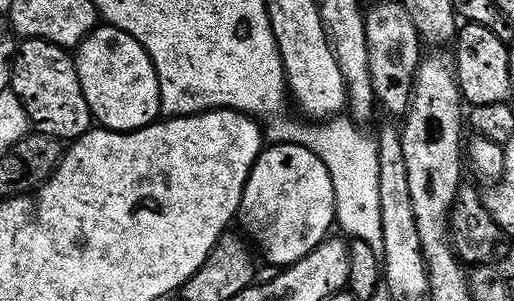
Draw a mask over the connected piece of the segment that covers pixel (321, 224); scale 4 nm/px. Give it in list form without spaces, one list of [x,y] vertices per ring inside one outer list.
[[[276,143],[265,146],[248,178],[242,197],[238,223],[248,230],[247,238],[276,266],[276,269],[293,267],[302,257],[306,257],[318,245],[333,234],[332,226],[337,226],[336,194],[332,175],[324,162],[310,149],[299,147],[296,143]]]

